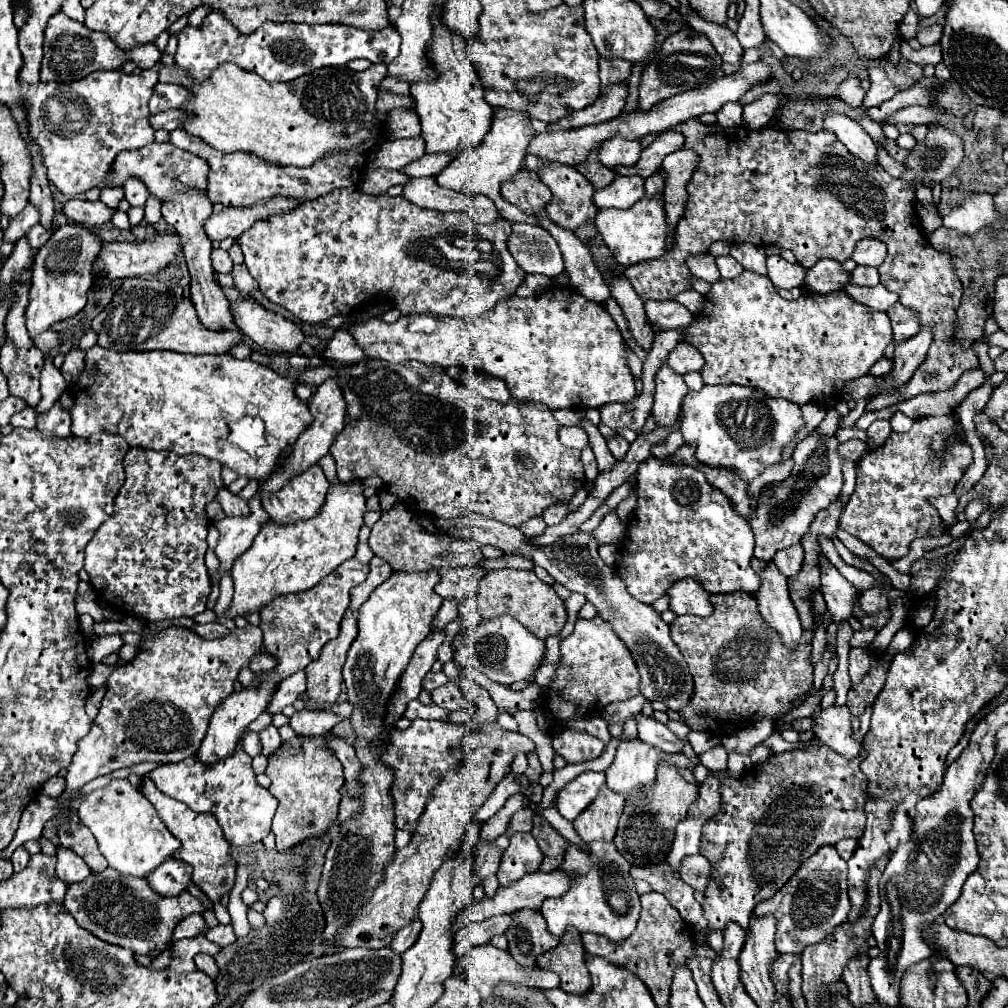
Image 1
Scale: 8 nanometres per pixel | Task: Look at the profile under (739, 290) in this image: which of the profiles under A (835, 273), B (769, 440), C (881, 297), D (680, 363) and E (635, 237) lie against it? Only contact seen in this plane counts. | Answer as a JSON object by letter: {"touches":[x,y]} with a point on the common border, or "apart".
{"A":{"touches":[828,293]},"B":{"touches":[757,388]},"C":{"touches":[862,303]},"D":{"touches":[698,351]},"E":"apart"}

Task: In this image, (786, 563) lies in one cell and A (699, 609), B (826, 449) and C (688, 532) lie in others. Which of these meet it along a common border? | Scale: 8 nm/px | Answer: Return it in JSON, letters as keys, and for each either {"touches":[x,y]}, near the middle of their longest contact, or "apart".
{"A":"apart","B":{"touches":[783,549]},"C":"apart"}

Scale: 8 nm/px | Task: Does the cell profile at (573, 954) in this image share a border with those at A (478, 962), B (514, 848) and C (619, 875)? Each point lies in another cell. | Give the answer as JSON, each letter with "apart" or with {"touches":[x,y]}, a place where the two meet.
{"A":{"touches":[552,971]},"B":"apart","C":{"touches":[570,926]}}

